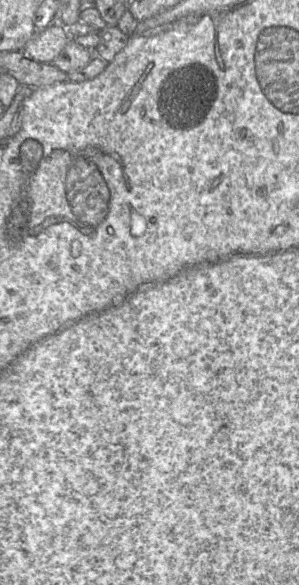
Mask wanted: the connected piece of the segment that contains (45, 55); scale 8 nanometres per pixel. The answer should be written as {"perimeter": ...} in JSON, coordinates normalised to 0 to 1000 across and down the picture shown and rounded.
{"perimeter":[[[181,36],[154,48],[124,51],[77,80],[74,91],[124,106],[174,108],[234,67],[237,58],[221,46]]]}

